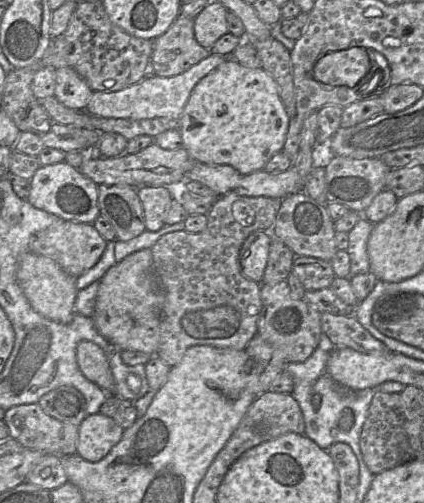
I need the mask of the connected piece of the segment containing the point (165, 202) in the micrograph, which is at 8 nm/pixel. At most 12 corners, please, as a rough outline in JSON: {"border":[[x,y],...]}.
{"border":[[142,186],[146,230],[163,228],[173,200],[172,189]]}

